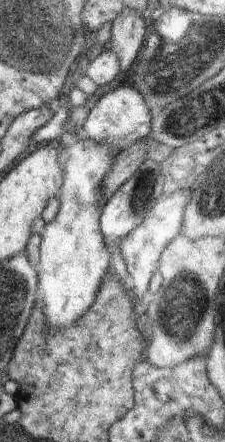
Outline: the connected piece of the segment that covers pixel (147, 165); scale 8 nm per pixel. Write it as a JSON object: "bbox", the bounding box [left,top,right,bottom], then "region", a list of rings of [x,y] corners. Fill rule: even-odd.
{"bbox":[100,159,164,250],"region":[[[146,159],[139,166],[139,169],[112,193],[102,207],[100,217],[101,233],[109,250],[115,244],[118,245],[123,237],[143,221],[146,211],[149,211],[155,205],[157,198],[162,194],[163,188],[164,175],[162,174],[161,164]]]}

